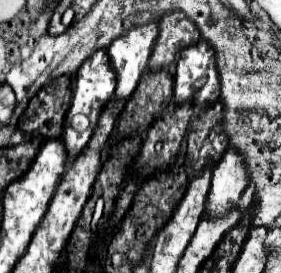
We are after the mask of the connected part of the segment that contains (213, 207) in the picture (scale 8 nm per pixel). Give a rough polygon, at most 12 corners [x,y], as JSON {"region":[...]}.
{"region":[[227,149],[213,167],[207,209],[247,209],[255,185],[243,155]]}

